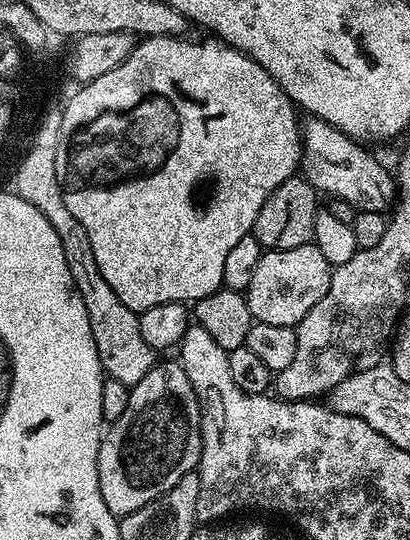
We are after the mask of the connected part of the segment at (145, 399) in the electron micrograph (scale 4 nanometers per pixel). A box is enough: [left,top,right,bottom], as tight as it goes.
[98,359,200,518]

